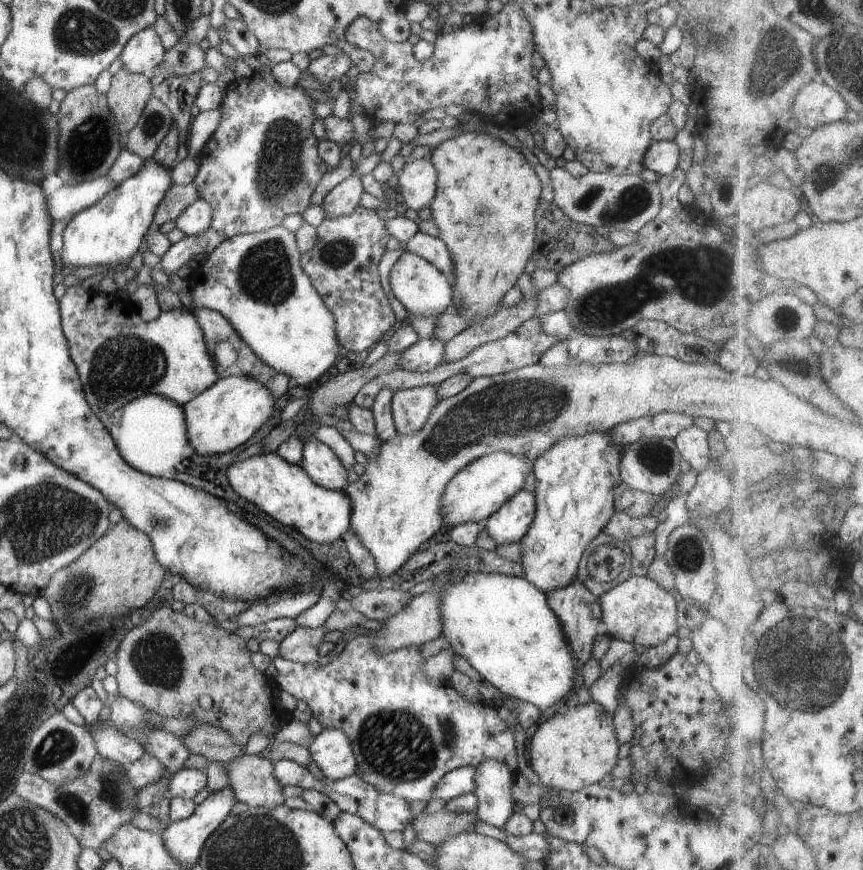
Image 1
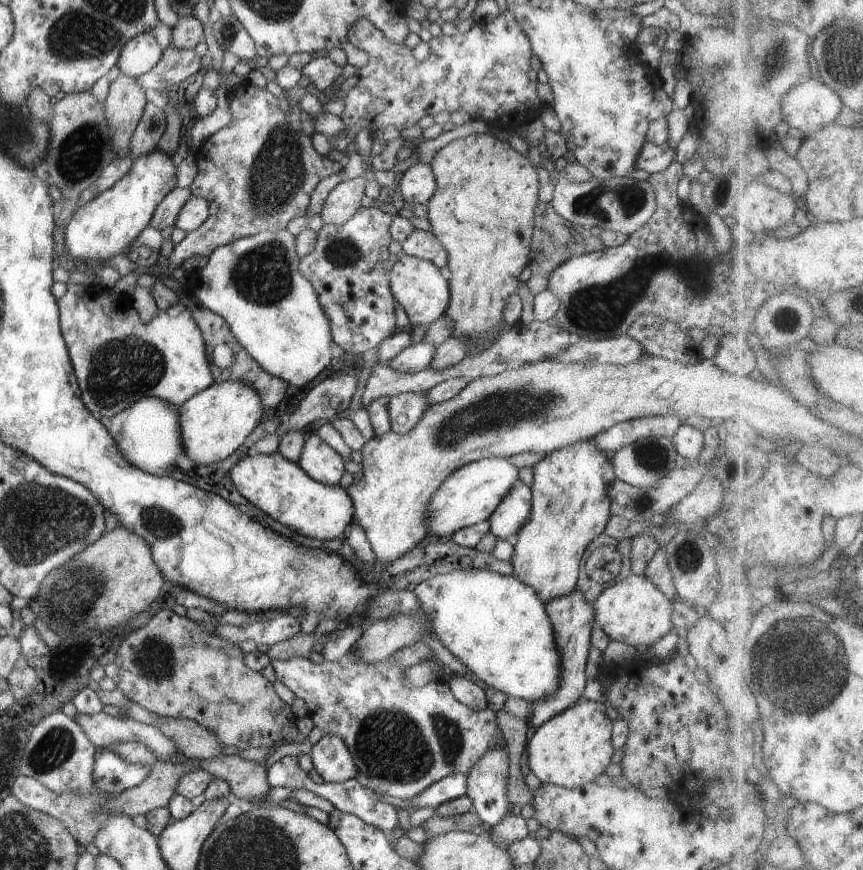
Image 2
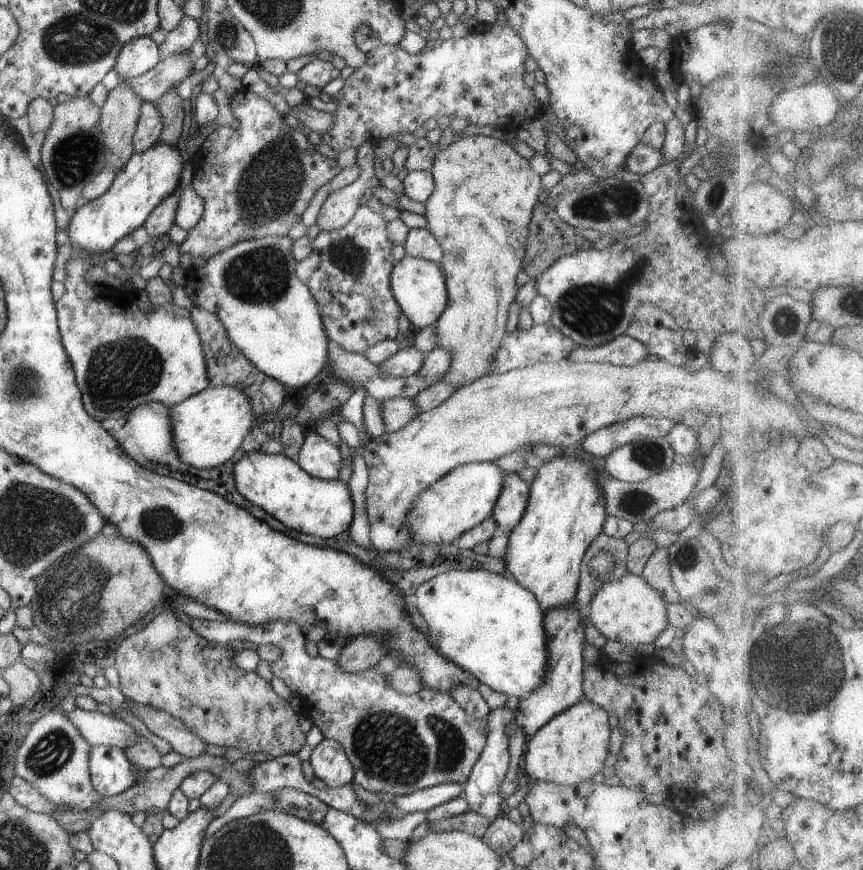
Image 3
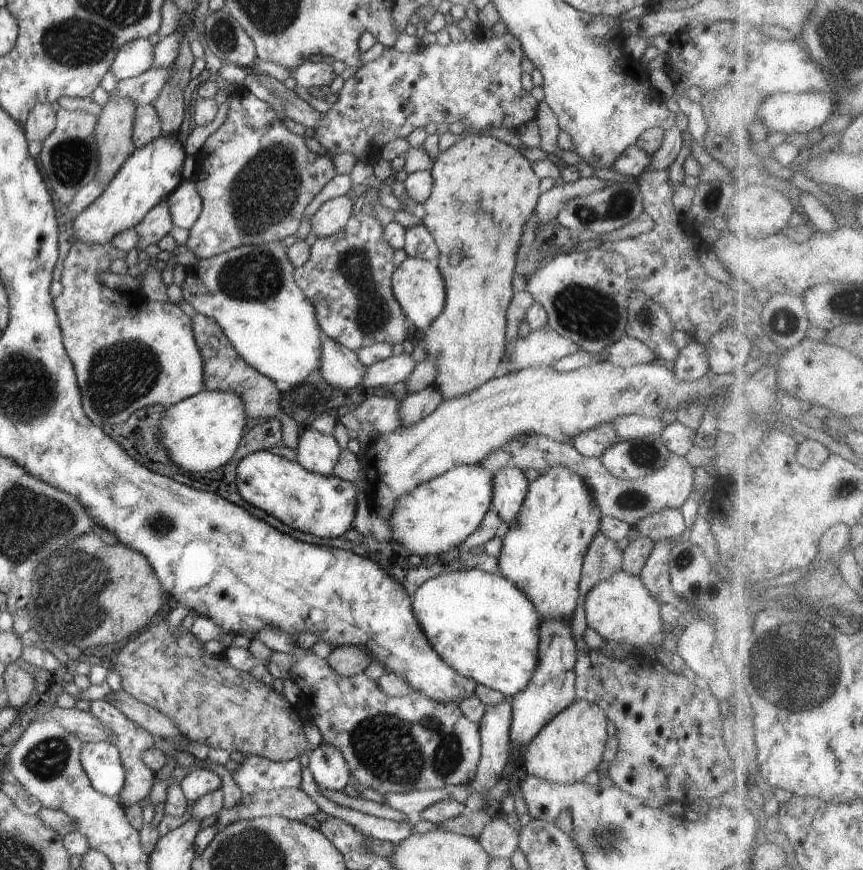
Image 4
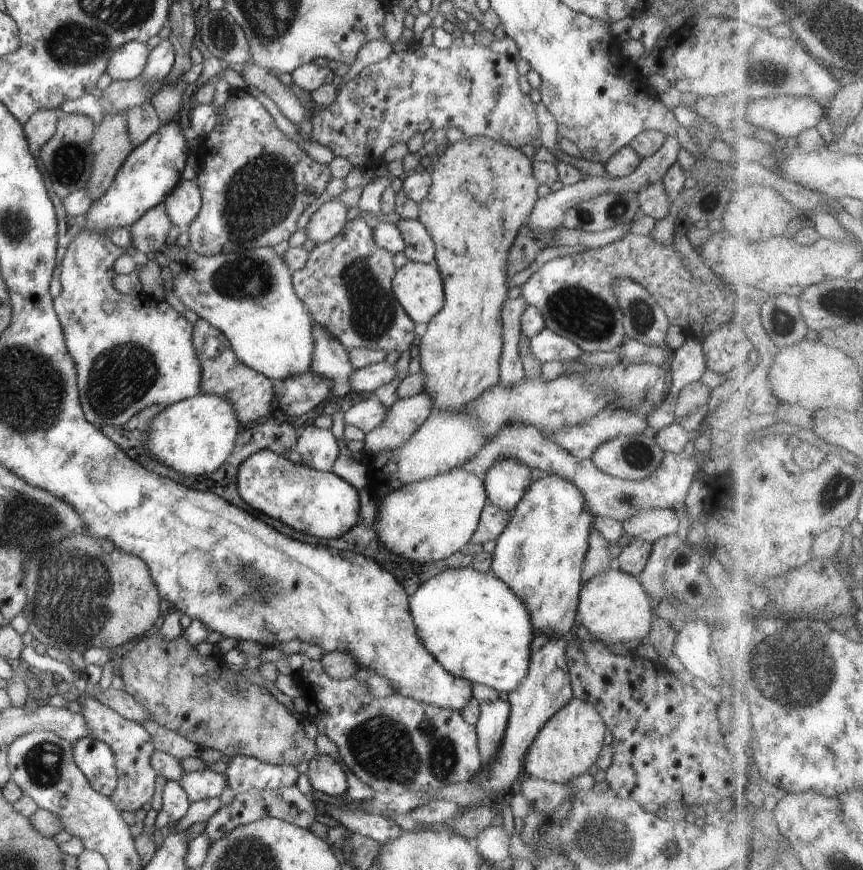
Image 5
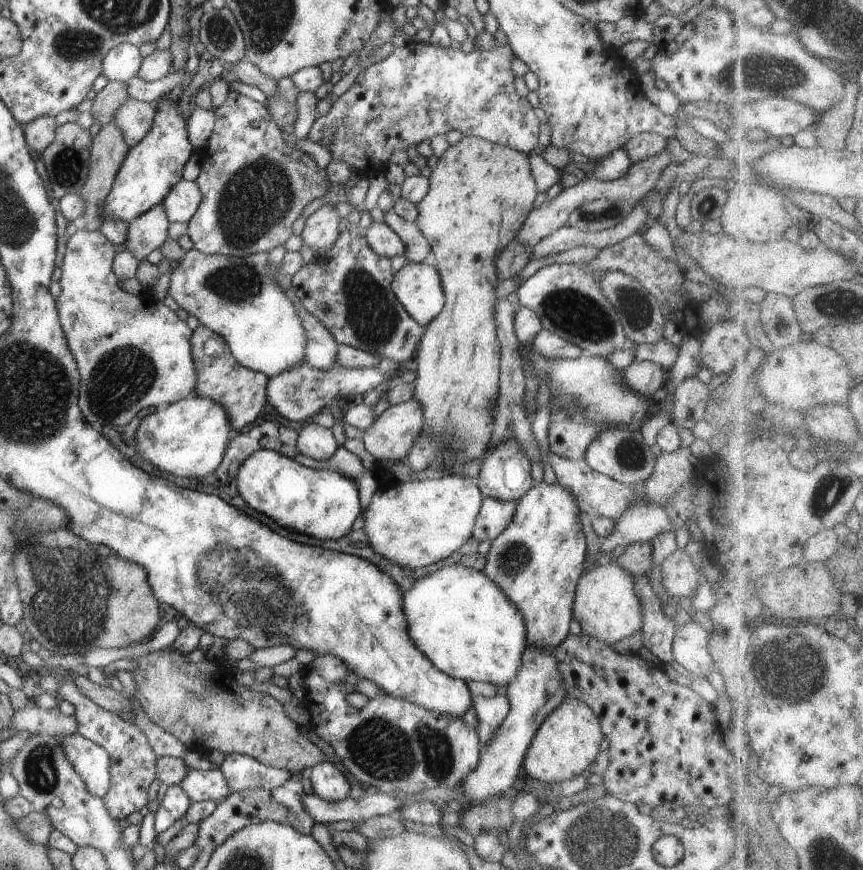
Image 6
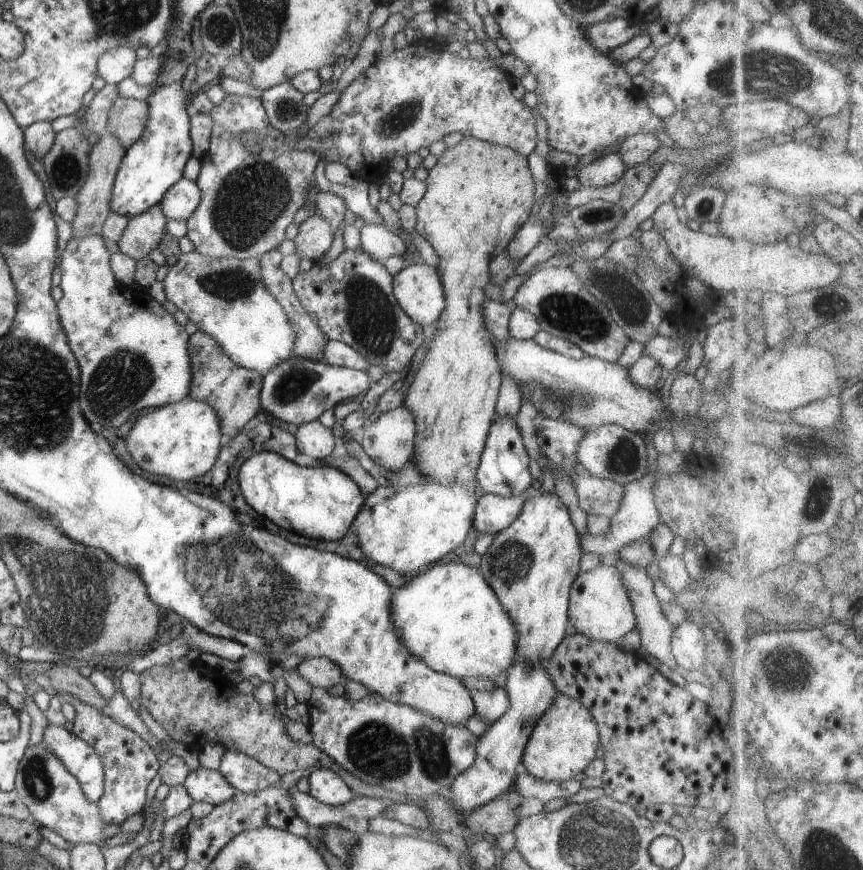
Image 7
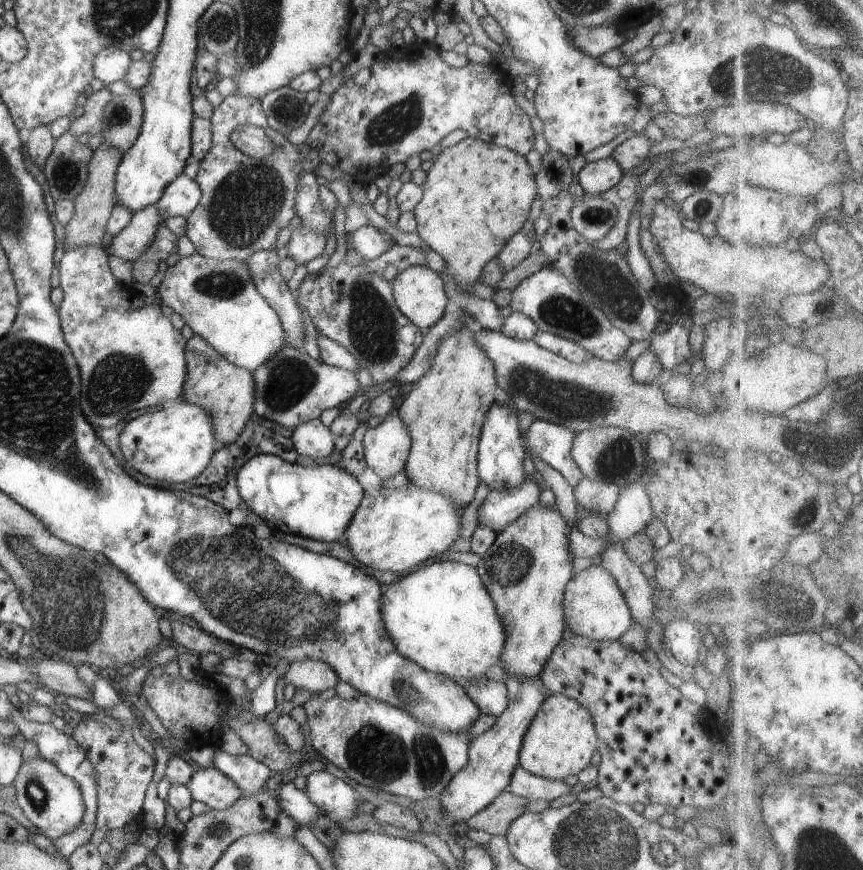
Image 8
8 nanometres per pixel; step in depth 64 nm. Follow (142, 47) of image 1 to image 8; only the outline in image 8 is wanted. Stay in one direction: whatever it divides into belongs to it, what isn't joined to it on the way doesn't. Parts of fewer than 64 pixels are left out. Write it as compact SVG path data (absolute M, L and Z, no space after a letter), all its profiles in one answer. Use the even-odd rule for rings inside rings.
M108 47L98 52L92 60L92 72L94 78L108 85L122 80L126 76L128 66L132 63L129 52L124 52L116 47Z

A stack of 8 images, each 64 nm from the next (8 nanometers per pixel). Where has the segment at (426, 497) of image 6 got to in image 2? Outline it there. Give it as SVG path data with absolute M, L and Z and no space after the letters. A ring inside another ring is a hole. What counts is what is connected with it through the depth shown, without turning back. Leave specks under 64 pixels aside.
M483 458L455 470L446 477L440 488L428 502L428 534L431 538L452 536L460 528L466 528L488 520L508 490L519 482L520 469L508 458Z

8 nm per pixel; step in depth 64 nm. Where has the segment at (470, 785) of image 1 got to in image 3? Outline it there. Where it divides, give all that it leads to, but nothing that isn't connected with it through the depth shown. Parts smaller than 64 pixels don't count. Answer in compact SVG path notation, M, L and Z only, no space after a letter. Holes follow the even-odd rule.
M446 782L432 788L417 790L412 794L394 796L392 802L404 815L415 812L428 812L448 800L462 796L462 786L454 782Z

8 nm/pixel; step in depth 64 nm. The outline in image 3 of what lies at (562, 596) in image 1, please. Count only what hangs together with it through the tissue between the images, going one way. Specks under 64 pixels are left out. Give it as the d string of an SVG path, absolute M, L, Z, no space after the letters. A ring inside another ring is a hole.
M576 603L570 606L552 608L544 615L544 630L548 644L548 670L542 686L536 686L532 694L526 694L519 699L518 709L514 712L516 726L528 736L532 736L541 726L550 722L554 716L564 712L578 701L584 700L582 692L582 672L584 672L584 632L587 626L582 624L582 616Z

